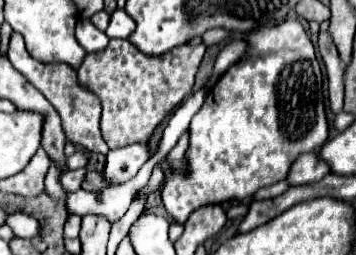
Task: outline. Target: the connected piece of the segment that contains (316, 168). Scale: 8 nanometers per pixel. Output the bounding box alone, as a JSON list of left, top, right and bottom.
[286,153,330,185]

